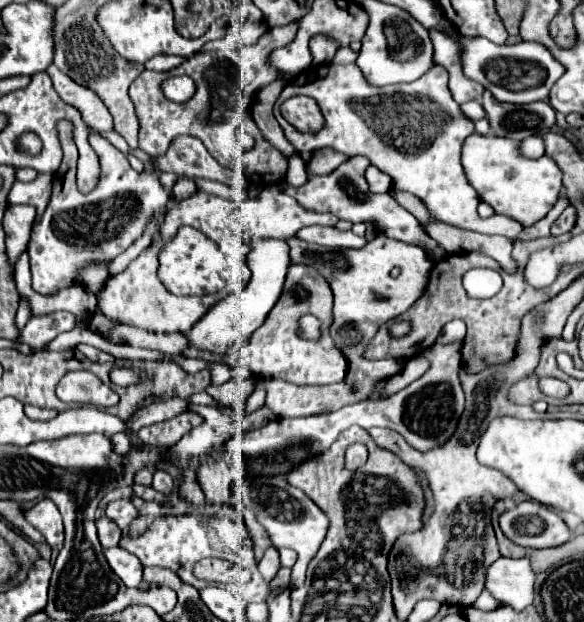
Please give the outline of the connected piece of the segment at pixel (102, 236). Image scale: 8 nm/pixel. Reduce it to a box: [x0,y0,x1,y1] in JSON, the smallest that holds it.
[29,120,171,294]

